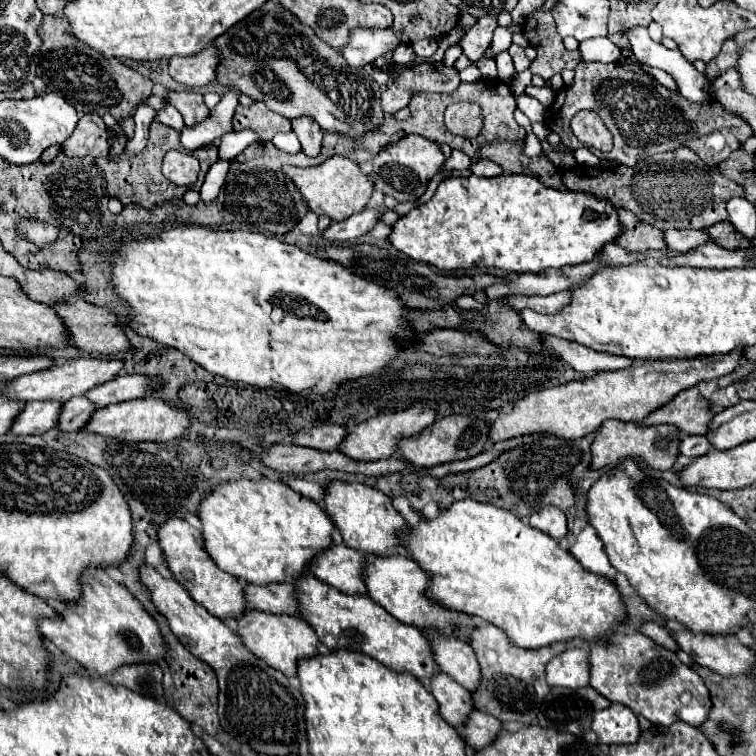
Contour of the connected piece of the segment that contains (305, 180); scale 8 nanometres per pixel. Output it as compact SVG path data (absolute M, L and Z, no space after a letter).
M332 156L330 160L312 166L312 168L296 168L296 166L284 166L284 174L294 182L300 196L308 204L308 208L314 214L324 214L330 220L346 220L348 216L360 212L366 208L370 196L372 196L372 178L364 176L356 162L344 158L344 156Z

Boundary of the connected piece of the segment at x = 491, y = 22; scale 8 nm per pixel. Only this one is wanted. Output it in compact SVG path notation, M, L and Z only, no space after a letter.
M484 16L478 18L478 22L466 32L466 36L458 42L458 46L464 50L464 54L470 60L478 60L482 58L482 54L486 52L486 48L492 42L492 32L498 28L498 20L496 16Z

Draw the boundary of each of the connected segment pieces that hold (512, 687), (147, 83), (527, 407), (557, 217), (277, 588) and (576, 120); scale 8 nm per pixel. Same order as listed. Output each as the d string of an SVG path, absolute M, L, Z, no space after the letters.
M478 626L472 634L472 648L476 650L476 658L482 666L482 682L480 688L472 694L476 710L488 712L502 722L518 722L528 726L536 720L538 706L544 696L550 692L546 682L546 664L550 658L566 650L566 643L559 642L553 646L544 646L538 650L526 650L512 646L508 642L508 634L498 626Z
M44 16L40 26L40 36L44 34L44 44L36 54L38 76L46 82L50 92L60 94L66 102L70 102L80 116L84 114L104 114L110 112L114 118L124 120L134 114L134 110L152 96L154 82L136 70L124 66L118 58L104 58L104 54L96 54L86 42L72 38L68 34L68 20Z
M732 350L732 354L724 356L702 356L694 360L648 360L626 370L598 372L594 378L572 380L568 384L530 392L528 396L516 400L510 412L500 412L494 420L488 422L488 440L496 444L500 440L530 434L548 434L556 438L576 440L588 432L598 430L600 424L608 418L642 422L646 414L664 406L680 390L692 388L702 380L716 380L724 374L730 374L734 368L738 368L740 358L742 350Z
M472 174L466 178L444 178L426 204L420 204L394 222L388 242L412 260L426 262L448 272L468 268L500 268L522 274L588 262L618 234L618 214L606 200L570 190L554 190L526 174L500 174L496 178L480 178Z
M246 584L246 600L256 610L300 616L300 606L296 606L296 594L292 596L292 584Z
M582 110L582 112L574 114L570 128L574 132L574 136L580 142L584 142L584 146L598 148L602 152L612 150L612 132L604 126L604 122L600 122L600 116L596 112Z

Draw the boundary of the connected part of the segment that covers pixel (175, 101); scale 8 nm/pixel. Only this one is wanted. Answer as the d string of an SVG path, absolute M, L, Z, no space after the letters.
M170 92L168 102L178 108L186 126L196 126L210 116L210 108L206 108L204 98L198 92Z

